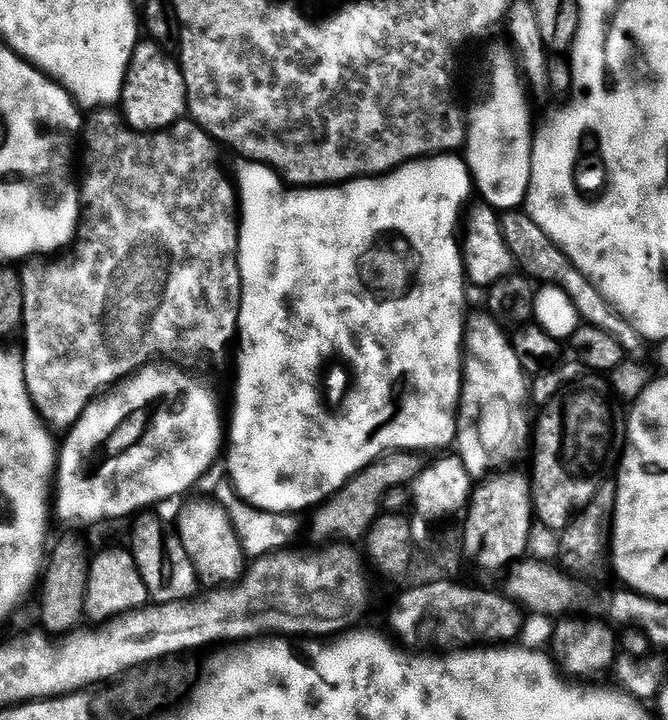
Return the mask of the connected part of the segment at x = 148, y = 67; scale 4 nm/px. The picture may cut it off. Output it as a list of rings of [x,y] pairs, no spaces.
[[[152,38],[141,39],[128,67],[128,77],[116,92],[114,115],[128,132],[159,132],[182,112],[182,90],[186,87],[179,63],[159,48]]]

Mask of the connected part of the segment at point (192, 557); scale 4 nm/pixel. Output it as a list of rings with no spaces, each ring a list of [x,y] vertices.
[[[201,499],[192,500],[177,510],[176,517],[172,520],[172,528],[170,526],[170,535],[178,538],[198,581],[208,586],[228,586],[237,579],[236,571],[240,568],[242,557],[232,541],[233,529],[225,513],[215,503]]]

